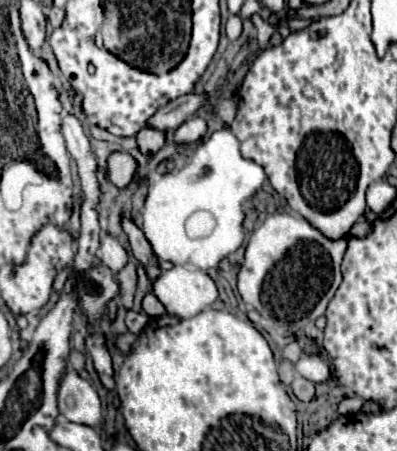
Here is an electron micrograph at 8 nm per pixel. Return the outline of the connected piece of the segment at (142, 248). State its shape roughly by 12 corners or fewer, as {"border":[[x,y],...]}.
{"border":[[122,220],[132,254],[144,266],[150,282],[160,276],[160,264],[142,230]]}

